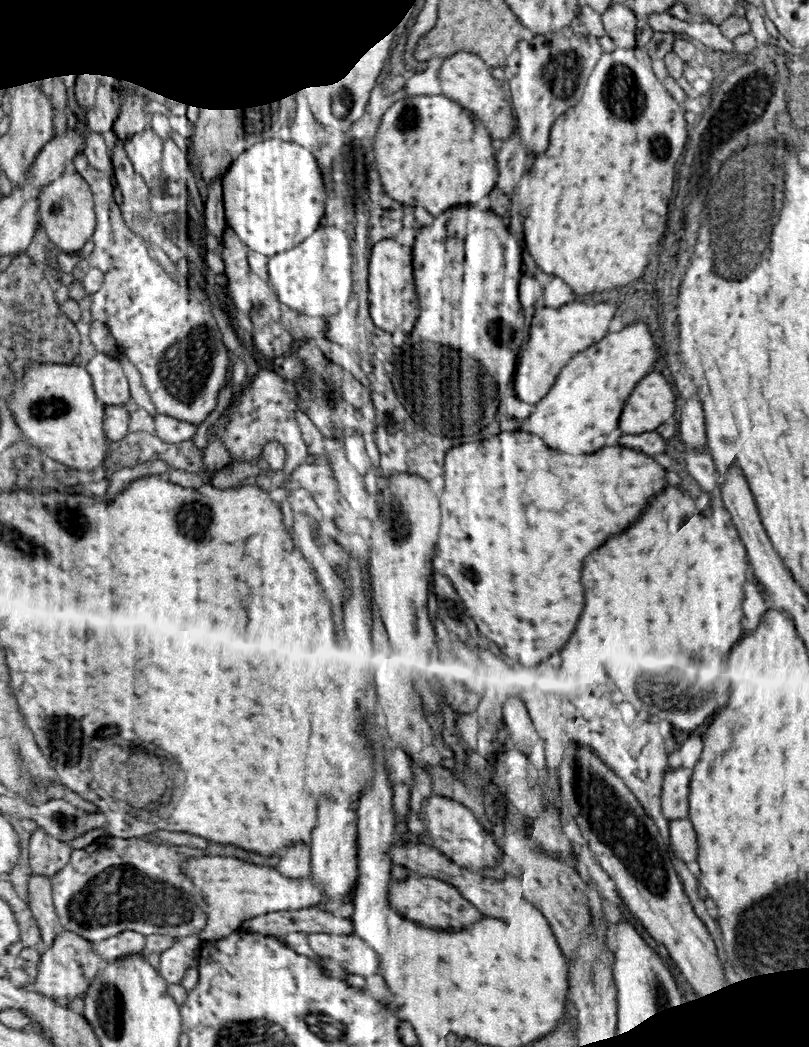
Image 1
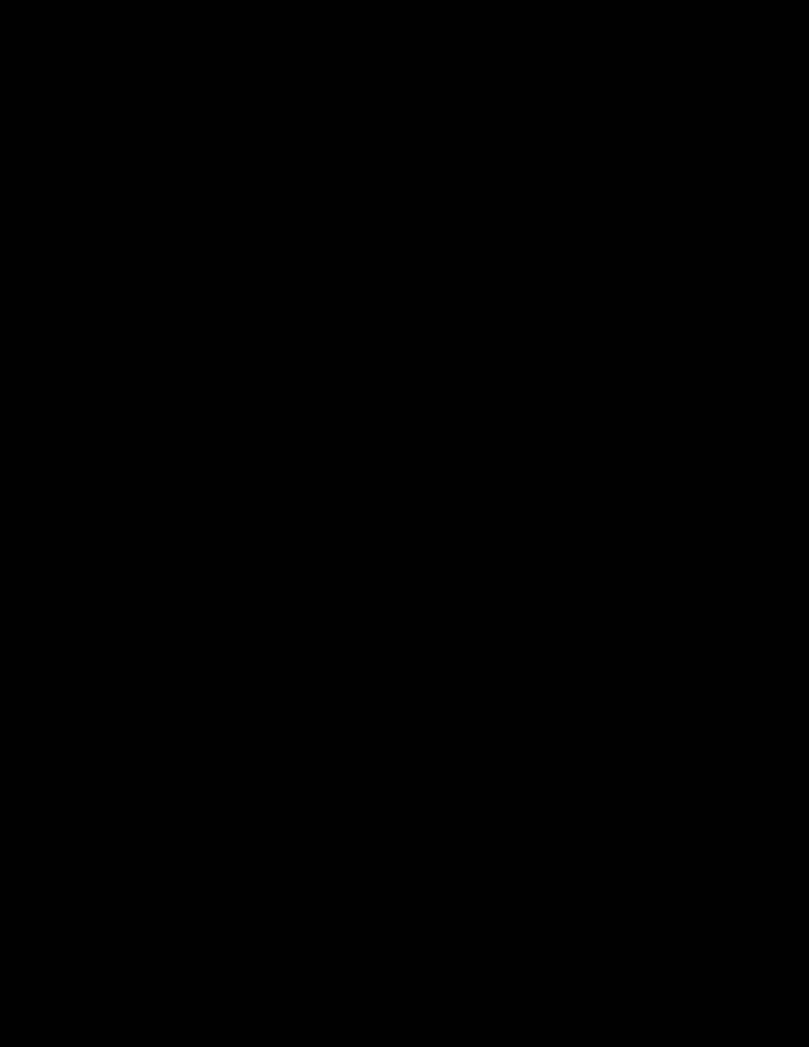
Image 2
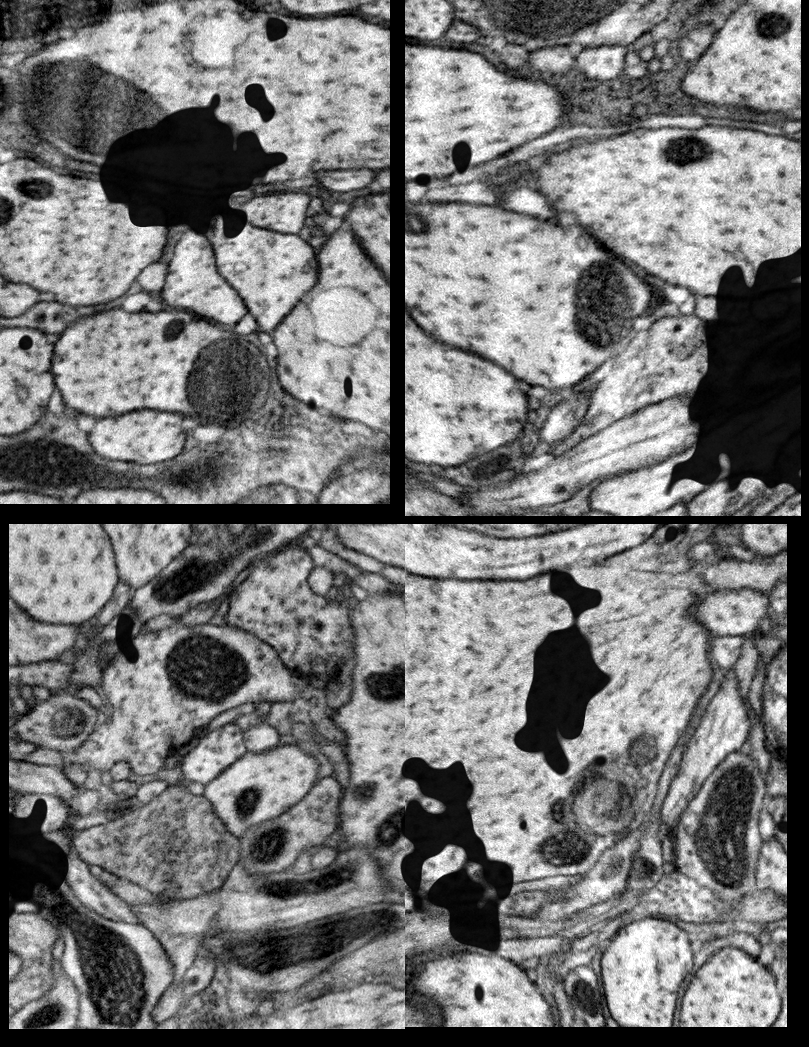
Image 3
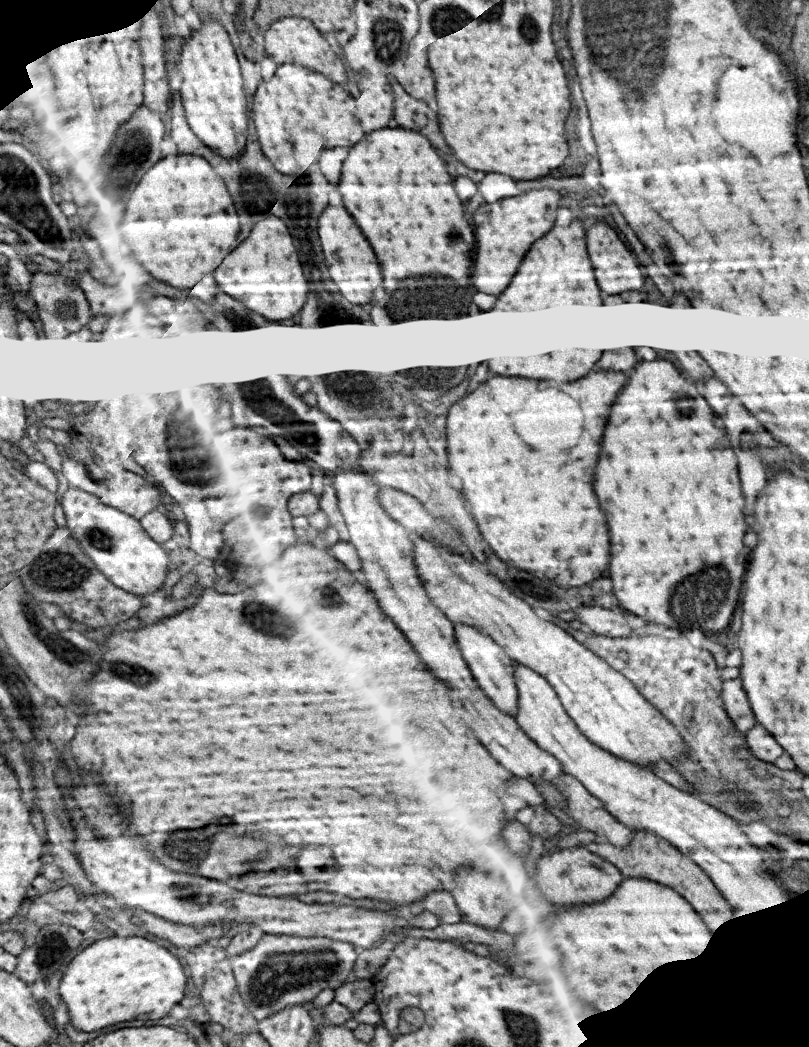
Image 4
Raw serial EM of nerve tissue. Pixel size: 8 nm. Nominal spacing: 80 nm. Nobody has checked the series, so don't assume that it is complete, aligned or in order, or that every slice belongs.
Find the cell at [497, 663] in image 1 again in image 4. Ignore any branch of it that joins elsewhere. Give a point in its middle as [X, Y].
[603, 620]

